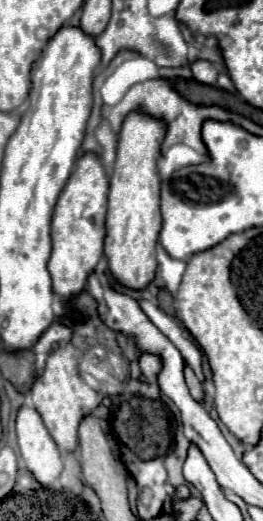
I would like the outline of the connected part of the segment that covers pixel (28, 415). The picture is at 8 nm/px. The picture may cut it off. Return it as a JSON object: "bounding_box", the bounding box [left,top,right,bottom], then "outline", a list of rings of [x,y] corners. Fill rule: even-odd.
{"bounding_box":[17,405,63,487],"outline":[[[21,405],[17,413],[17,443],[25,467],[47,487],[63,471],[63,455],[49,435],[41,415],[31,405]]]}

